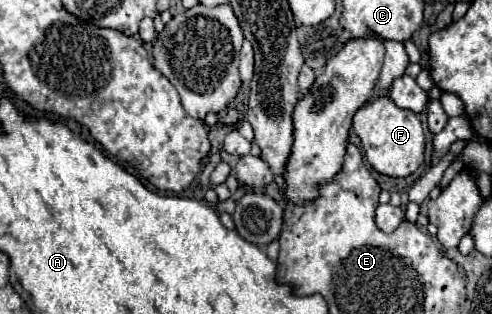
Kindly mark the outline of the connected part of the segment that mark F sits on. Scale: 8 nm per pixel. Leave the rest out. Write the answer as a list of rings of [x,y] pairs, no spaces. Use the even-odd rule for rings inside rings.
[[[380,97],[372,103],[360,107],[354,115],[354,131],[362,141],[364,155],[374,171],[388,177],[408,177],[424,161],[426,137],[420,119],[408,111],[394,105],[390,97]]]

